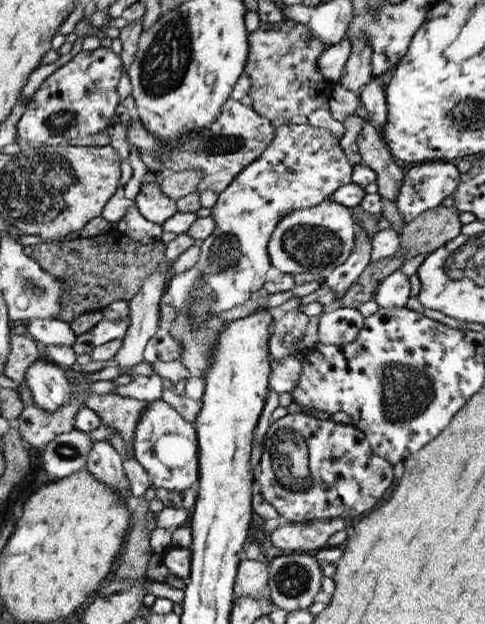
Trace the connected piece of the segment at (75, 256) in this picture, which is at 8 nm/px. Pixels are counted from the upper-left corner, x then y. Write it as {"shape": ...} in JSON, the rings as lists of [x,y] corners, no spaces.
{"shape":[[[98,235],[88,239],[76,238],[68,241],[68,247],[60,251],[60,245],[48,241],[28,245],[28,255],[36,257],[47,273],[56,273],[55,277],[64,277],[63,285],[72,285],[72,289],[63,297],[63,313],[60,321],[71,323],[80,315],[100,310],[113,301],[130,301],[143,287],[144,280],[153,273],[165,273],[170,270],[166,256],[167,245],[164,242],[143,244],[125,235]]]}

